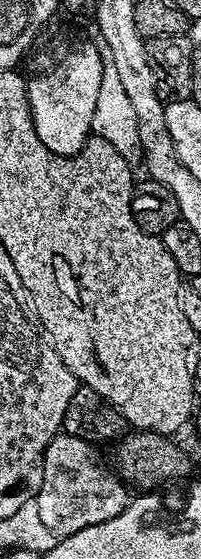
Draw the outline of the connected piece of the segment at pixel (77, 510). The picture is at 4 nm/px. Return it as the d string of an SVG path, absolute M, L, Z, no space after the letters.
M62 431L48 443L44 451L44 479L36 500L42 521L59 539L76 535L76 531L84 531L84 527L96 527L96 523L108 523L108 519L116 519L116 515L120 515L120 511L124 511L128 504L127 486L123 478L117 472L109 473L104 466L97 465L98 457L89 443L86 437L76 437Z

